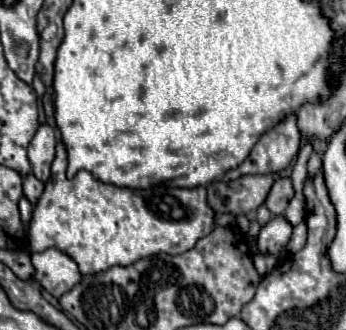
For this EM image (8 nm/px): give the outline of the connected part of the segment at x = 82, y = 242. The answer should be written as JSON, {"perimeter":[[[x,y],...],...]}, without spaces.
{"perimeter":[[[64,145],[56,147],[56,159],[52,163],[52,177],[48,179],[40,201],[34,207],[32,221],[28,227],[28,247],[30,251],[44,251],[50,247],[60,249],[78,263],[82,275],[94,275],[106,271],[114,265],[132,265],[142,257],[158,253],[184,253],[192,249],[198,239],[210,235],[216,229],[216,213],[208,205],[206,187],[196,189],[176,189],[168,185],[158,185],[152,189],[122,189],[106,185],[90,171],[78,171],[74,179],[66,179],[66,167],[62,165],[62,155],[66,155]]]}

